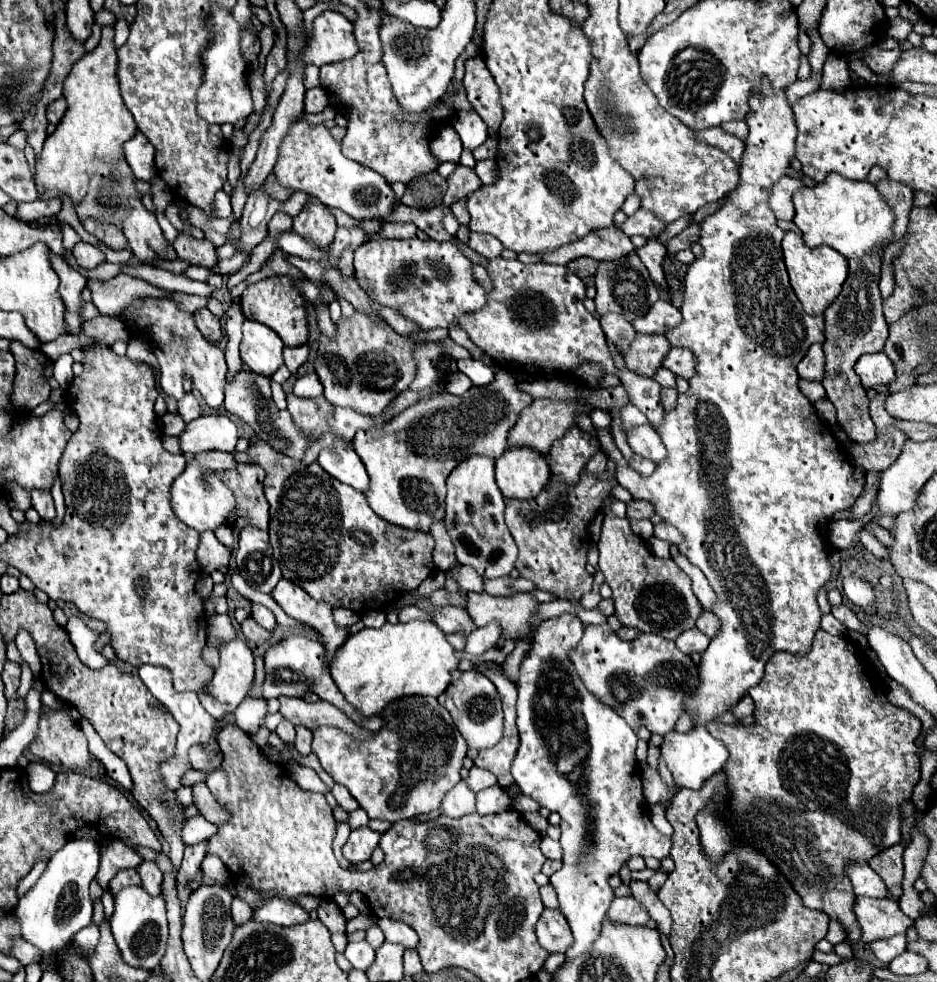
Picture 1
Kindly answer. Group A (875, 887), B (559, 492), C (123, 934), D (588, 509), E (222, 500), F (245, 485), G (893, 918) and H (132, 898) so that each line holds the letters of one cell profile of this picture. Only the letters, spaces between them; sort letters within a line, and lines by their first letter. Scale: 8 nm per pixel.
A
B D
C H
E
F
G

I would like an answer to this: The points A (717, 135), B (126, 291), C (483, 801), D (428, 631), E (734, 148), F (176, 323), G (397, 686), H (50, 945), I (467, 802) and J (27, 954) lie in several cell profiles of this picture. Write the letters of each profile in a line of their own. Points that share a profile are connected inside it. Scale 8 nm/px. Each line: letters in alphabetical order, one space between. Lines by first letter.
A E
B
C
D G
F
H
I
J

